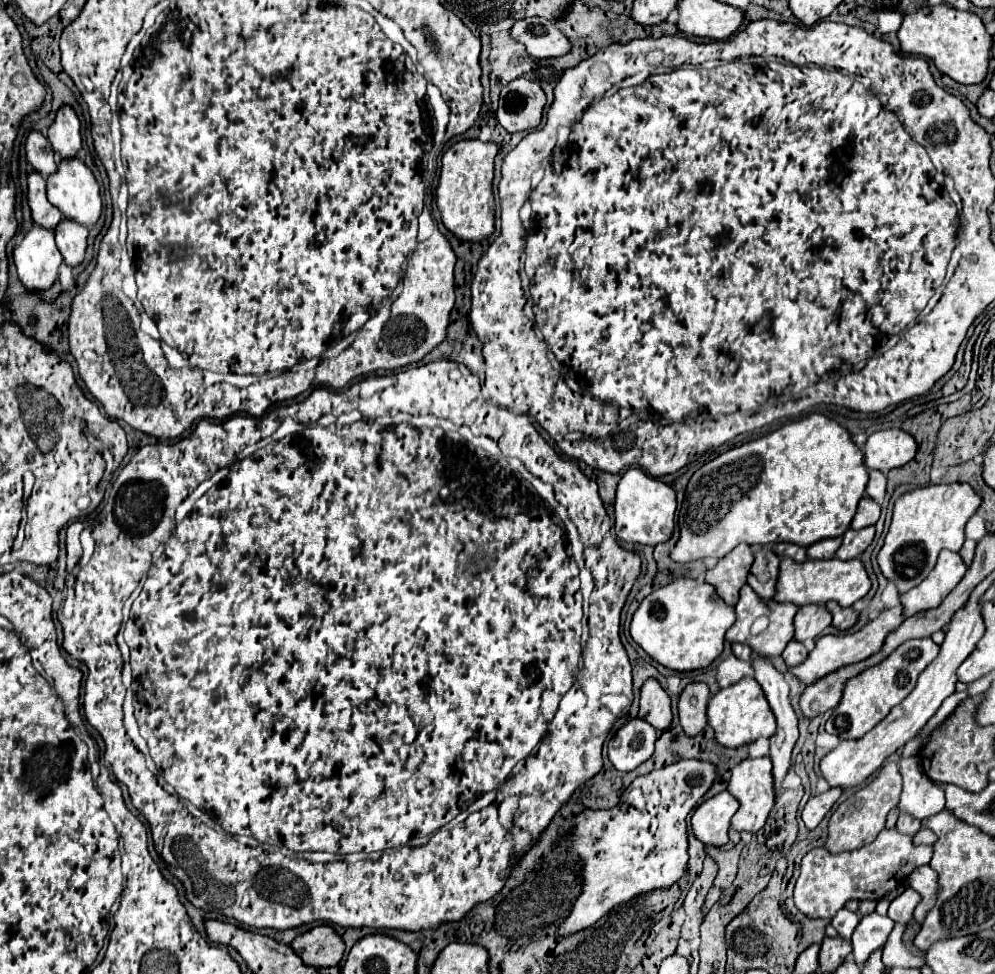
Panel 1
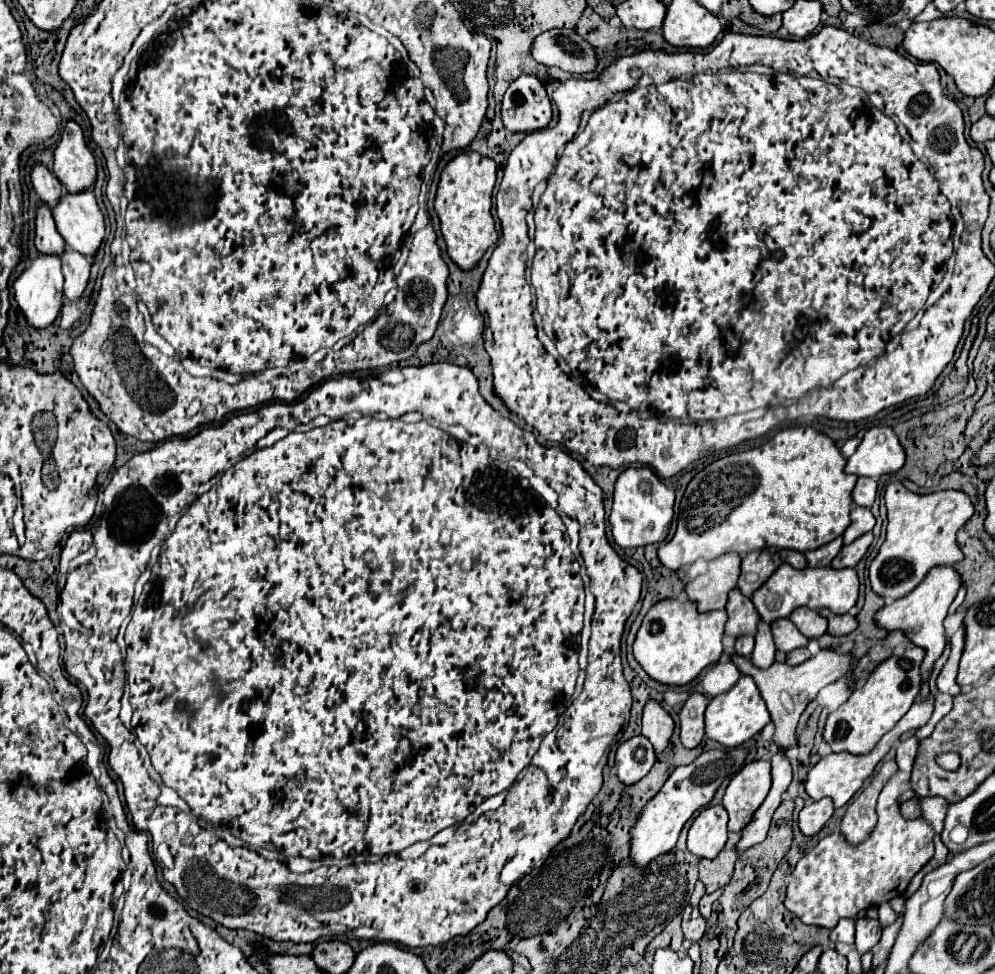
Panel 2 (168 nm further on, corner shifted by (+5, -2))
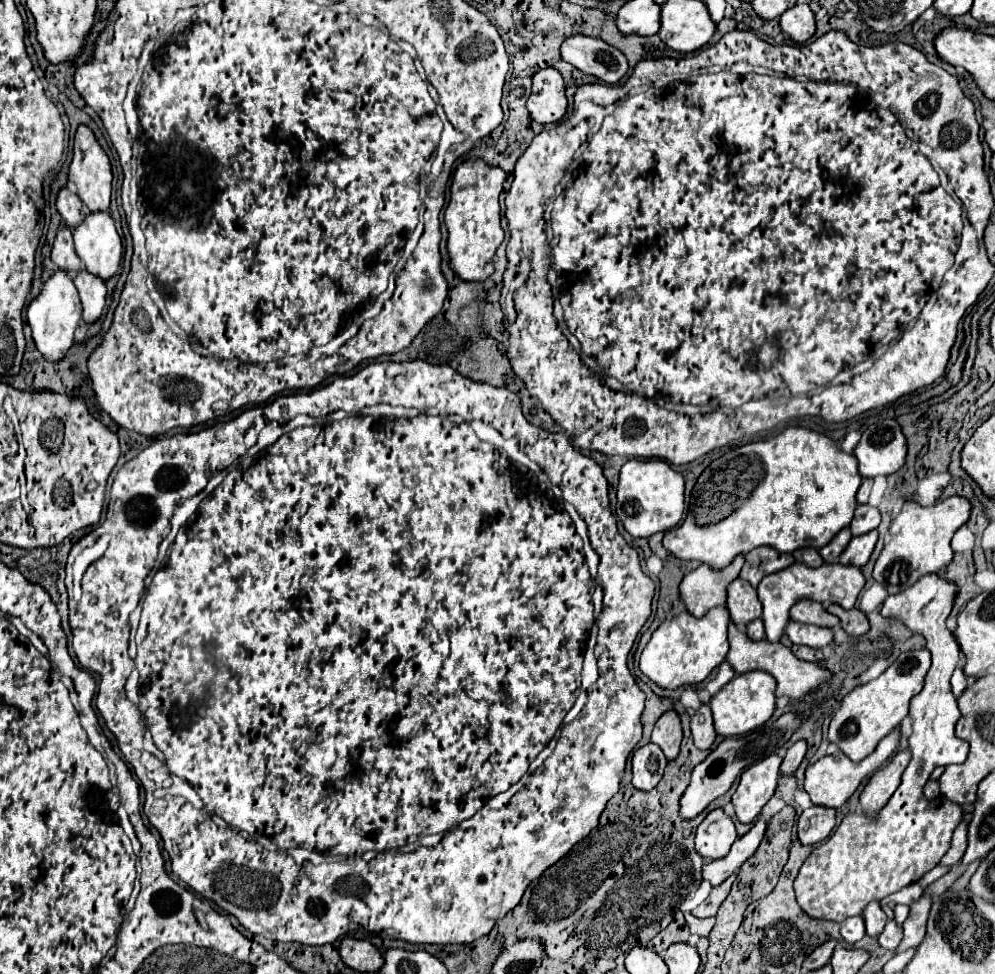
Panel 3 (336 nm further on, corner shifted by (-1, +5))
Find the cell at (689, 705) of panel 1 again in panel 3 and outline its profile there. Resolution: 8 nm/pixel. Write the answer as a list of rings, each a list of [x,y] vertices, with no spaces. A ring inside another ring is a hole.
[[[701,706],[697,714],[691,718],[691,732],[693,742],[701,750],[709,750],[717,738],[717,732],[713,728],[713,714],[709,706]]]

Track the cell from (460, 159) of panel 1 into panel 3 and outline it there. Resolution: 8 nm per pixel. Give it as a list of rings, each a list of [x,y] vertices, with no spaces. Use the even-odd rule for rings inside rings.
[[[469,158],[461,162],[451,180],[451,200],[445,208],[445,226],[449,232],[447,250],[449,250],[449,266],[465,282],[483,282],[487,280],[493,268],[493,256],[503,242],[501,228],[501,206],[499,194],[503,190],[505,172],[497,166],[489,166],[479,158]]]

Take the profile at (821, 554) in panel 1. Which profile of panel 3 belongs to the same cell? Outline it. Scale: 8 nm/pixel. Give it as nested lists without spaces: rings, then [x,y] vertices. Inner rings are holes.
[[[843,528],[827,546],[823,546],[823,548],[819,550],[819,554],[823,556],[823,560],[825,560],[827,564],[833,564],[833,562],[839,560],[839,554],[845,550],[845,546],[849,544],[851,538],[853,538],[851,530],[849,530],[849,528]]]

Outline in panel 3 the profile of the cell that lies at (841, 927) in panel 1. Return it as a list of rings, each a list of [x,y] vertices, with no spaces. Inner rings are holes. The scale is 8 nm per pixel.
[[[853,916],[853,918],[845,920],[845,922],[841,924],[841,936],[843,936],[849,944],[859,942],[859,940],[865,936],[863,918],[861,918],[861,916]]]

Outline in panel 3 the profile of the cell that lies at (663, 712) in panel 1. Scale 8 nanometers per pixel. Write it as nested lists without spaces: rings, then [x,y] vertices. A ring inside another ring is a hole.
[[[669,710],[669,712],[665,712],[657,720],[657,724],[653,728],[651,742],[657,744],[663,750],[663,754],[667,756],[667,760],[675,760],[677,754],[679,754],[681,740],[683,740],[681,720],[679,720],[679,716],[677,716],[675,710]]]

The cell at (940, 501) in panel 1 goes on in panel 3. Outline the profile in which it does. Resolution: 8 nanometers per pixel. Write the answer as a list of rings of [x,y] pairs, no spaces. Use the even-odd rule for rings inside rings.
[[[951,496],[931,508],[923,508],[917,502],[907,500],[889,528],[891,542],[885,544],[875,562],[873,580],[881,582],[889,594],[899,594],[901,590],[915,584],[921,576],[933,574],[941,566],[947,566],[953,560],[949,542],[955,530],[967,522],[969,512],[971,504],[961,496]]]

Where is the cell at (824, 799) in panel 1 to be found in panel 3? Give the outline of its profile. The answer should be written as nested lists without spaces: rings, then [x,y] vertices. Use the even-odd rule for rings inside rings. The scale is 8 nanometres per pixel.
[[[811,806],[803,810],[797,822],[797,836],[803,846],[817,844],[825,840],[835,826],[835,810],[833,808],[821,808],[821,806]]]

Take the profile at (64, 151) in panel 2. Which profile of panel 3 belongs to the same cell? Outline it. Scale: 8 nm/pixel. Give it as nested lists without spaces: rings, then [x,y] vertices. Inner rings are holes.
[[[79,126],[75,134],[69,180],[75,184],[77,196],[91,212],[109,212],[113,190],[111,164],[87,126]]]

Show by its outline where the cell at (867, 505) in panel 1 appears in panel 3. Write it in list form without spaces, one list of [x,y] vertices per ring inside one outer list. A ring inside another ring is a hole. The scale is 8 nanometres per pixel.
[[[865,504],[865,506],[857,506],[855,510],[855,516],[851,520],[851,532],[853,536],[861,536],[861,534],[867,534],[871,530],[875,530],[881,522],[881,514],[877,508]]]

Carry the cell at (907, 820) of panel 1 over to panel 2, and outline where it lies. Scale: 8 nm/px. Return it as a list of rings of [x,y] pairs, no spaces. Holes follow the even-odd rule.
[[[909,799],[905,803],[901,803],[901,815],[905,819],[919,819],[921,811],[919,811],[919,803],[915,803],[915,799]]]

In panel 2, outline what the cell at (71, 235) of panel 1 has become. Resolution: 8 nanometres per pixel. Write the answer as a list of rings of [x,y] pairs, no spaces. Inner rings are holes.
[[[65,247],[61,263],[63,263],[63,275],[65,275],[65,297],[75,301],[81,297],[89,281],[91,263],[87,261],[85,255],[79,255],[79,251],[71,251],[69,247]]]

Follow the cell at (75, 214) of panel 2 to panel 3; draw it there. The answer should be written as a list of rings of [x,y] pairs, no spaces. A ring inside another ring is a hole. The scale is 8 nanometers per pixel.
[[[105,212],[89,214],[75,230],[75,252],[85,264],[85,270],[101,278],[103,282],[119,272],[123,258],[121,236],[115,230],[115,222]]]

